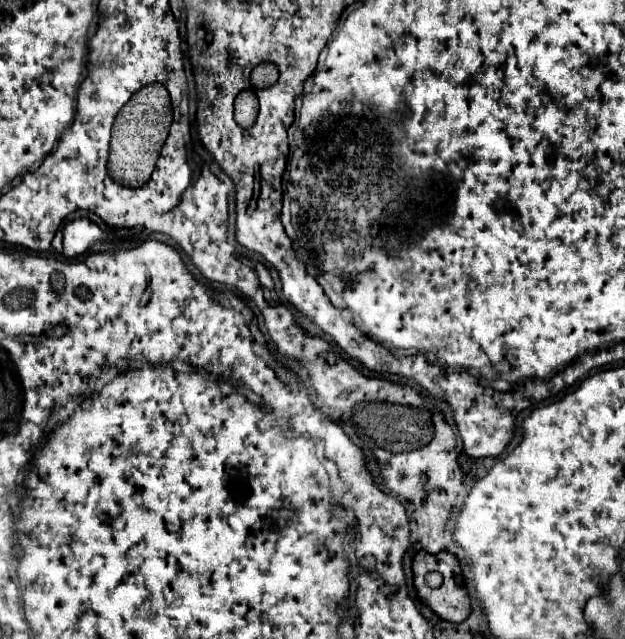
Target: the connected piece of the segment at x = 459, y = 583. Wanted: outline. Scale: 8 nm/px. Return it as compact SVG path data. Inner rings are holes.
M418 551L416 559L414 559L414 565L412 565L412 571L414 571L414 585L416 585L416 591L418 591L418 597L438 617L442 617L446 621L452 621L452 623L462 623L470 615L470 597L468 597L468 591L466 591L466 585L464 585L464 577L462 577L462 569L460 569L460 563L458 563L456 555L450 555L448 551L438 553L438 555L428 555L426 551ZM430 571L440 571L442 573L442 577L444 577L442 587L432 589L432 587L426 585L424 575L430 573Z

